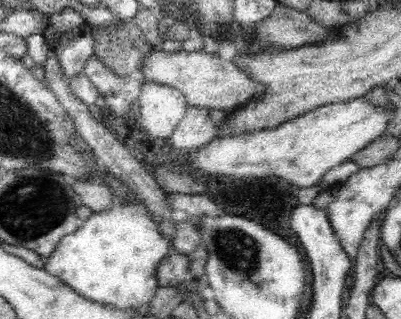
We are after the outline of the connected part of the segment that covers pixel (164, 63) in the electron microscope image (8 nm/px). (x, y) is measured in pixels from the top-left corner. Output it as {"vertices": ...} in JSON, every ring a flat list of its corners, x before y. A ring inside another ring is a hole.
{"vertices":[[154,49,149,57,142,61,139,77,142,83,152,80,180,90,189,106,224,109,229,112,250,101,260,99,264,93,264,84,260,80,248,76,225,54,209,54,202,50,190,53,181,50,170,53,164,52,163,49]]}

